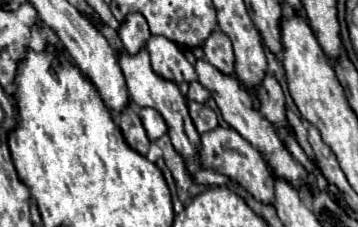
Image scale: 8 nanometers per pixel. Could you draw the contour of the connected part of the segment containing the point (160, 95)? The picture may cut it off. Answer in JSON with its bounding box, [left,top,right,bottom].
[118,48,228,186]

